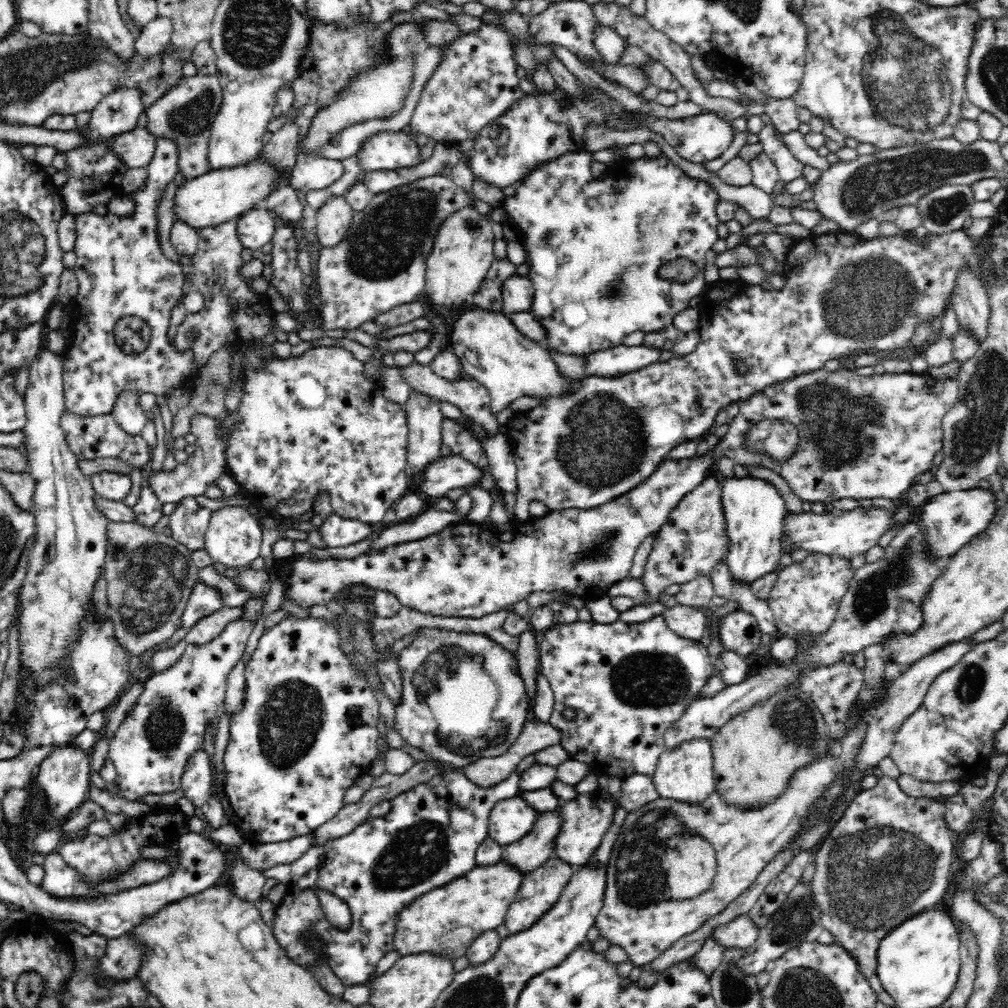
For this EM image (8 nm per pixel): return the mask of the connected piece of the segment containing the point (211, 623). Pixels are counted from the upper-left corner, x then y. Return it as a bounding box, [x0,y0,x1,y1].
[185,607,243,645]

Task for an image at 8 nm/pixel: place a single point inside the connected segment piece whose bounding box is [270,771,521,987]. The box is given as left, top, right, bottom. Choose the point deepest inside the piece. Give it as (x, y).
(429, 837)

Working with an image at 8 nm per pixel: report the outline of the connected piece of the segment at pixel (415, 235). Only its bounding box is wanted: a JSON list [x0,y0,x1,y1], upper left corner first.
[316,174,468,331]

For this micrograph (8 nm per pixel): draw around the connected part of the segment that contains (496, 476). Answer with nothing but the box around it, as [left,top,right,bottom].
[484,432,518,494]

